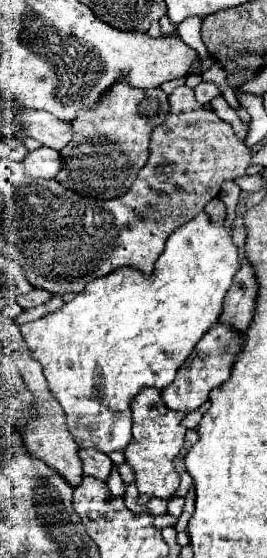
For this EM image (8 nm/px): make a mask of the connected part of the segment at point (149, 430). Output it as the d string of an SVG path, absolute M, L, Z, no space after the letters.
M142 388L140 394L130 402L132 408L132 442L126 446L124 454L128 464L136 474L138 488L138 504L146 504L150 498L172 498L178 484L180 474L174 470L174 458L184 444L186 428L182 426L182 412L174 412L162 404L158 388Z

